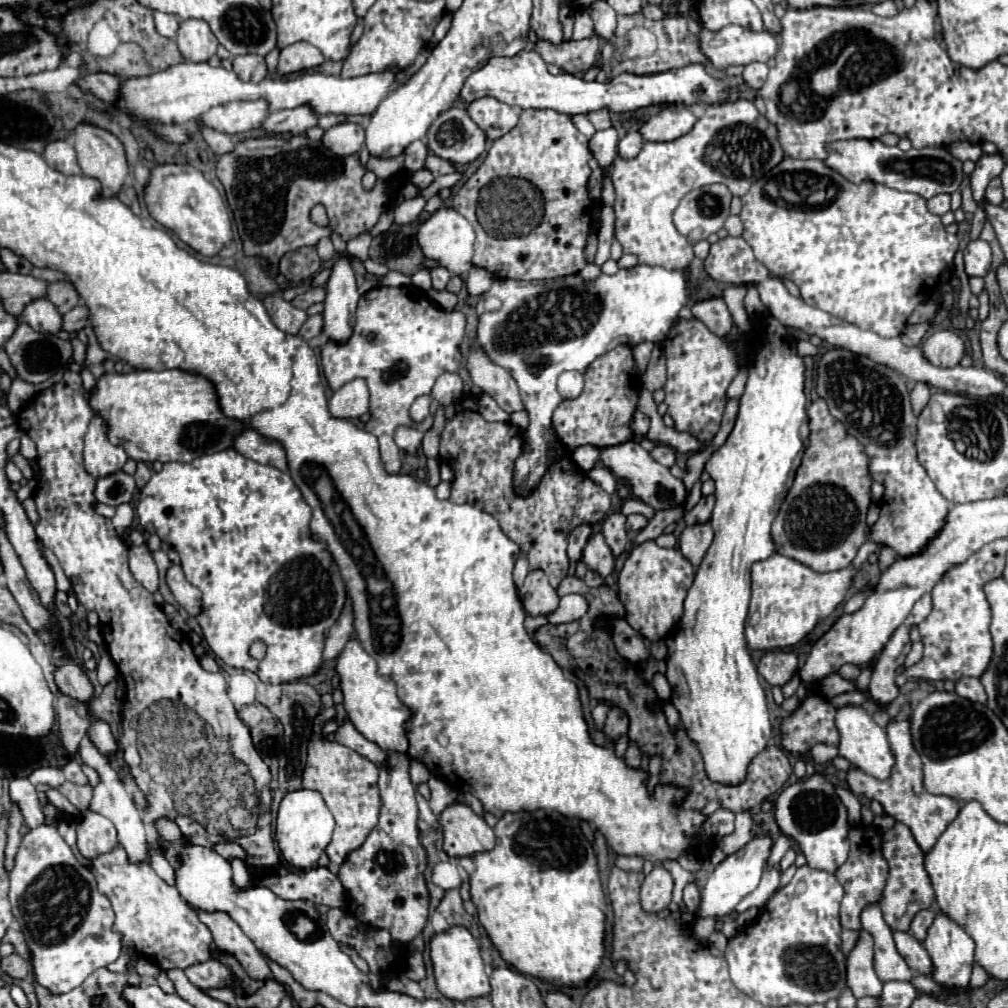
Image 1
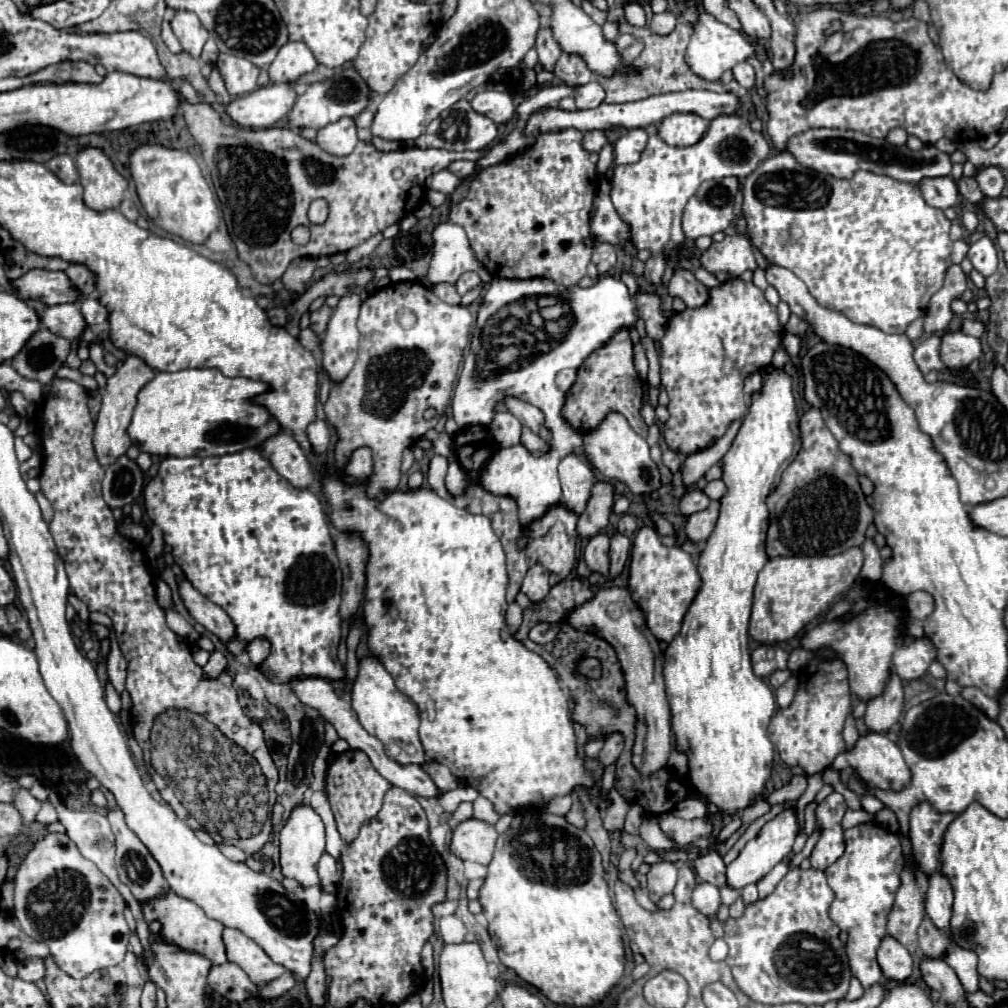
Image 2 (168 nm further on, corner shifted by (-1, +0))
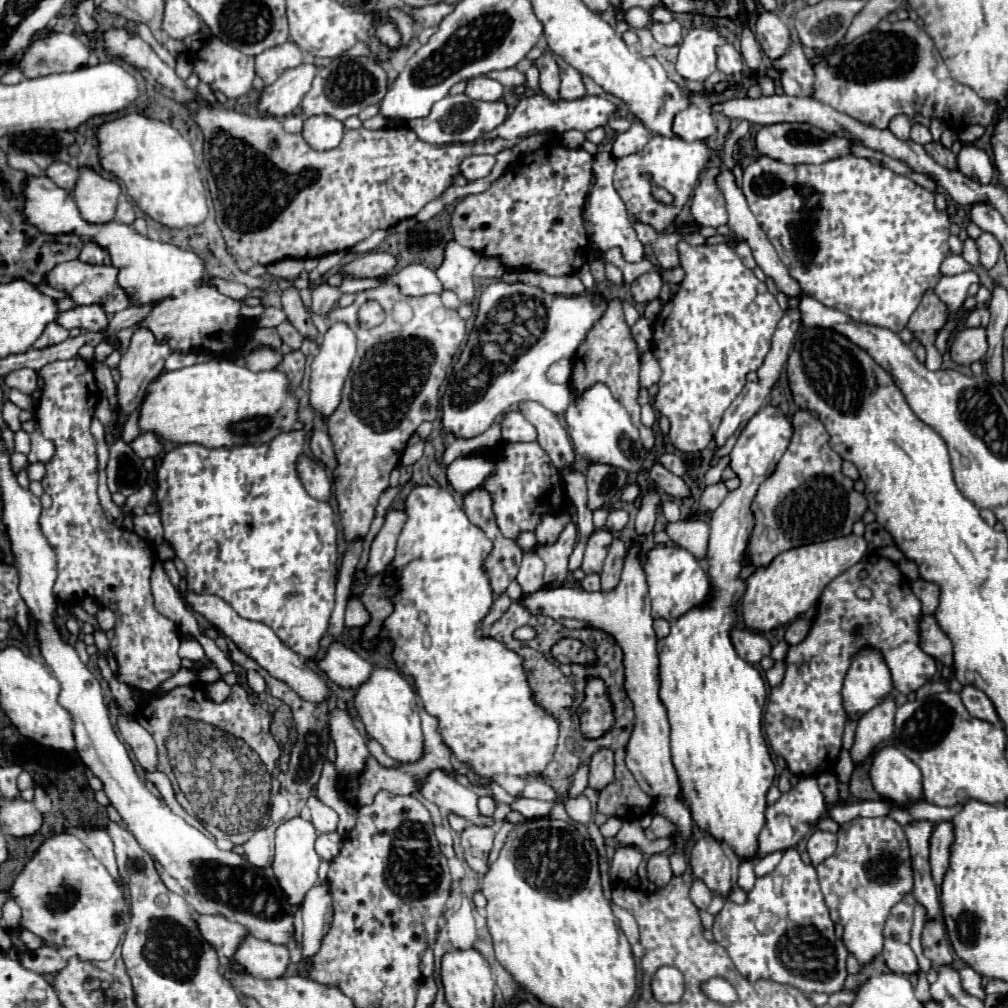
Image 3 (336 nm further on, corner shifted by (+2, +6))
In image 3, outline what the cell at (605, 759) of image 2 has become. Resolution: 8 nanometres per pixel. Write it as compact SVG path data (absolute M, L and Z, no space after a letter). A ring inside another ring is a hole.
M600 749L590 761L588 787L592 787L594 791L602 791L612 781L614 781L614 755L610 749Z

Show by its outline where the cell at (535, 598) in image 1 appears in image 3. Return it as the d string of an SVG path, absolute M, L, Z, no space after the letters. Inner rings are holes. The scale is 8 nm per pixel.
M524 553L520 573L516 577L524 593L534 593L542 589L542 575L544 575L544 561L536 553Z

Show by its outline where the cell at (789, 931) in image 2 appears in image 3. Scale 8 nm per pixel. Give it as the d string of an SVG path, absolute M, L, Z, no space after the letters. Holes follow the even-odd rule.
M786 849L778 867L758 877L746 903L738 905L726 899L722 911L714 917L712 933L714 941L732 957L736 969L750 981L770 979L798 987L804 993L828 995L844 987L848 949L834 935L834 923L828 915L816 869L806 865L796 849ZM770 913L780 919L770 923Z

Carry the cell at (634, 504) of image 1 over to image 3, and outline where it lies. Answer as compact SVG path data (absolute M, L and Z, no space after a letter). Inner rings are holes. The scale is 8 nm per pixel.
M704 519L696 521L678 521L670 523L666 527L666 533L670 539L690 551L696 559L706 559L708 553L708 537L710 537L710 527Z

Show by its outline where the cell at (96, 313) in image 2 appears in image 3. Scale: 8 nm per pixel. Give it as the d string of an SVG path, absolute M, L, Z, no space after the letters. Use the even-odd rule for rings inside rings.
M116 287L116 289L108 295L108 301L104 301L102 307L104 307L106 313L118 313L118 311L126 309L126 307L130 305L130 301L132 301L132 297L126 293L126 289Z

